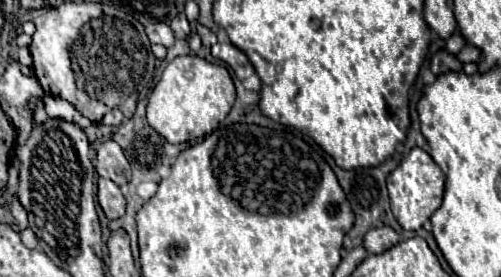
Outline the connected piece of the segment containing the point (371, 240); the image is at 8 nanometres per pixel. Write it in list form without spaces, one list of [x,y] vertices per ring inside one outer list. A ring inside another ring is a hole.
[[[380,227],[380,229],[370,229],[364,237],[364,247],[368,253],[376,255],[376,253],[382,253],[390,247],[394,247],[396,243],[400,241],[398,233],[390,227]]]

